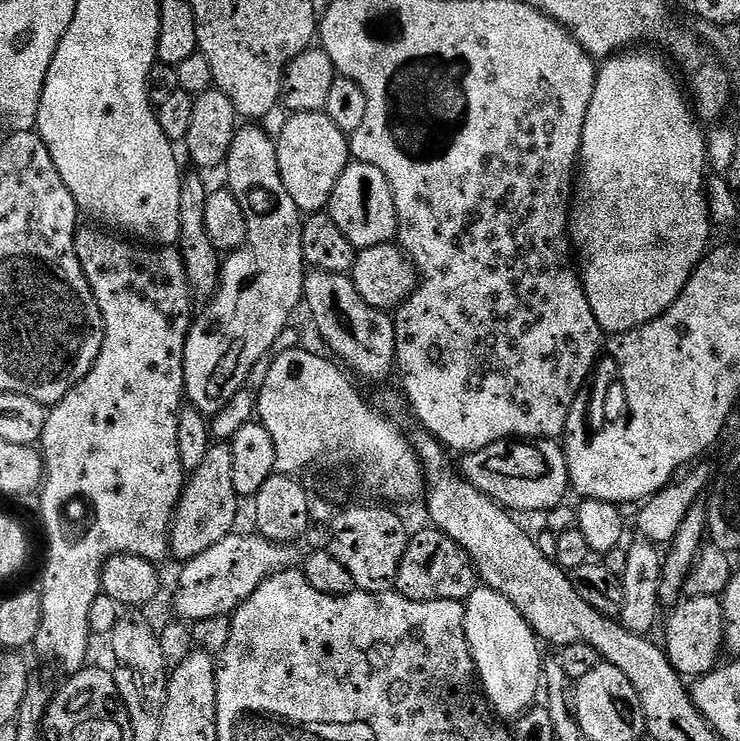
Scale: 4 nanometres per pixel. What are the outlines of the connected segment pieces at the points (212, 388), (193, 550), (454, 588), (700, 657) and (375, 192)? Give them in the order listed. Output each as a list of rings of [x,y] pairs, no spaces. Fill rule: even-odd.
[[[260,126],[237,127],[236,137],[228,151],[227,168],[226,188],[244,211],[248,239],[227,257],[229,260],[223,261],[218,291],[207,301],[208,309],[195,317],[192,327],[188,329],[188,341],[184,347],[184,391],[191,405],[209,418],[216,416],[218,410],[230,403],[234,394],[241,392],[256,363],[275,349],[278,334],[289,327],[288,319],[295,314],[296,307],[301,307],[306,275],[302,250],[302,213],[294,198],[290,198],[280,177],[275,139],[271,135],[268,137]]]
[[[228,442],[213,443],[206,458],[202,458],[202,466],[198,466],[198,470],[187,477],[180,501],[176,503],[170,533],[171,555],[176,555],[180,562],[187,562],[210,550],[210,546],[222,542],[222,538],[233,535],[236,503],[238,497],[232,473],[232,445]]]
[[[425,526],[421,532],[413,531],[408,538],[406,554],[398,566],[395,591],[407,600],[459,600],[467,601],[468,595],[478,586],[476,567],[472,559],[444,532]]]
[[[690,596],[681,599],[669,612],[672,613],[668,616],[668,625],[664,628],[664,640],[662,639],[662,647],[664,653],[668,655],[669,662],[682,678],[705,676],[722,660],[724,619],[719,599],[714,596],[710,598]]]
[[[349,163],[348,169],[338,178],[334,186],[334,194],[328,202],[327,211],[333,222],[346,234],[356,249],[373,248],[379,244],[390,244],[397,239],[396,203],[390,182],[378,166]]]

